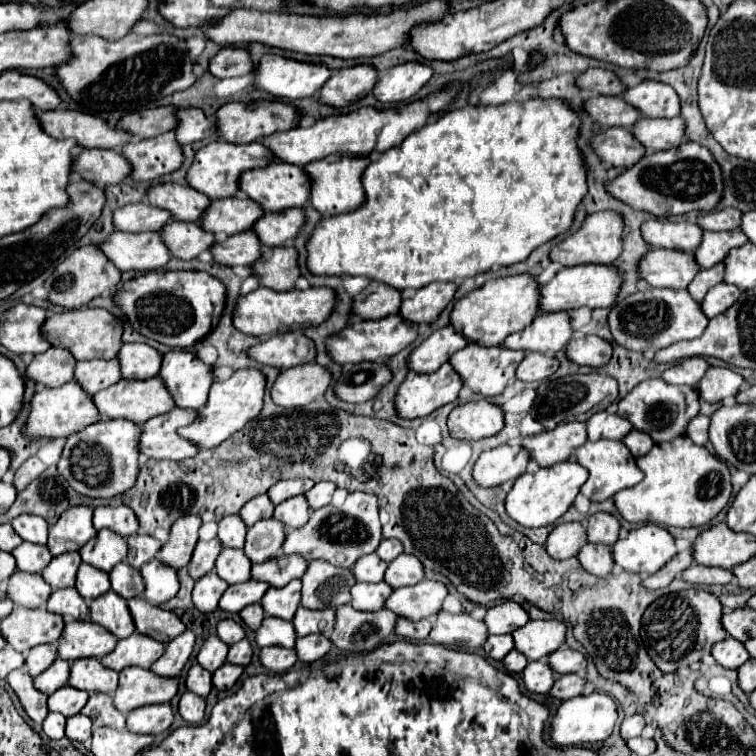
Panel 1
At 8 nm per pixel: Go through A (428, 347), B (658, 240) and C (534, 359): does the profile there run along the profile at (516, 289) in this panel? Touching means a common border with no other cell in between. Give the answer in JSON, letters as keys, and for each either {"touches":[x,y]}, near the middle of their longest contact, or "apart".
{"A":{"touches":[458,331]},"B":"apart","C":"apart"}

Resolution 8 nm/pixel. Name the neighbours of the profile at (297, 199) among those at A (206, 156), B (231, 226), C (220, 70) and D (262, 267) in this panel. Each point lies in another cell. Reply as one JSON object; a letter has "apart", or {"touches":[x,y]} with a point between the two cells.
{"A":{"touches":[252,169]},"B":{"touches":[254,200]},"C":"apart","D":"apart"}

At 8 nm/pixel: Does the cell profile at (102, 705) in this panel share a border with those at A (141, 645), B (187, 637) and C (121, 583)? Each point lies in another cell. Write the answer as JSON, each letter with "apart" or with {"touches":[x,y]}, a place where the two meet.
{"A":"apart","B":"apart","C":"apart"}

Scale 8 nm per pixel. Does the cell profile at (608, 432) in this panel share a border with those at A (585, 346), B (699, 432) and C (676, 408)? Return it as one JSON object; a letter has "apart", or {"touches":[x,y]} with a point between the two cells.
{"A":"apart","B":"apart","C":{"touches":[626,418]}}

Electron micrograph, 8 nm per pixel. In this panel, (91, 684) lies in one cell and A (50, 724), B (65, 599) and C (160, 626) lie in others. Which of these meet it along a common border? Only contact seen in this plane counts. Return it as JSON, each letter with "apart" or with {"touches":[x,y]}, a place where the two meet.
{"A":"apart","B":"apart","C":"apart"}

